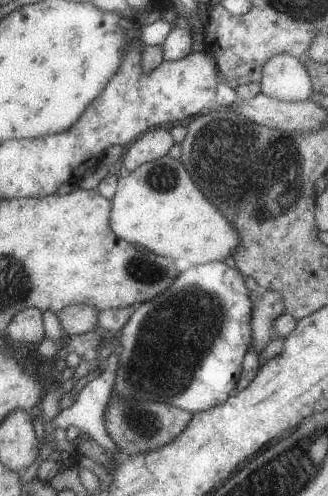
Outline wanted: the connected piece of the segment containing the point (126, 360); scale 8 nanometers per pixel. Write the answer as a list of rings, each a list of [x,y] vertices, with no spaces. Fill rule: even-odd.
[[[213,261],[210,263],[190,265],[184,271],[177,272],[174,280],[156,296],[141,302],[135,306],[134,312],[130,314],[128,322],[121,328],[122,334],[114,343],[113,349],[118,352],[118,372],[114,378],[114,396],[120,400],[156,400],[162,403],[172,404],[176,408],[188,411],[190,413],[203,412],[207,409],[224,404],[224,402],[234,392],[234,387],[241,374],[241,361],[243,356],[250,350],[251,333],[249,330],[249,320],[251,318],[251,301],[249,300],[249,291],[244,286],[244,277],[237,272],[236,268],[232,269],[226,266],[223,261]]]

